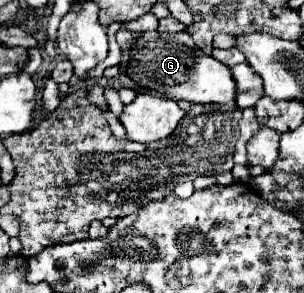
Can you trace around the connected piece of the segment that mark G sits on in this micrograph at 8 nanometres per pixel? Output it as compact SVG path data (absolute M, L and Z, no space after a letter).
M187 30L175 34L145 32L133 46L135 76L131 76L139 86L155 90L161 96L173 100L187 100L191 104L229 104L235 106L235 80L231 68L215 60L213 56L199 50Z

